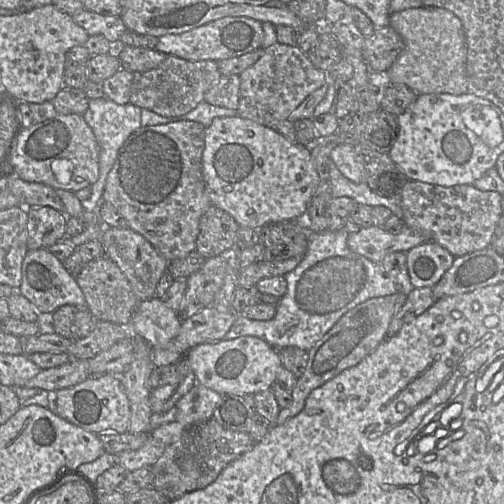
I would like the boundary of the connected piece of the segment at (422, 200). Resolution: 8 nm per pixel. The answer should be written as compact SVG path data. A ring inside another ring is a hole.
M409 180L400 193L402 219L420 232L428 242L436 242L459 257L489 247L501 218L502 194L482 191L472 184L441 186Z

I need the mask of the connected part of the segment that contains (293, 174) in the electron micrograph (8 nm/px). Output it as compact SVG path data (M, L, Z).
M238 115L213 119L206 129L202 159L204 180L212 204L229 213L240 227L260 229L269 224L302 219L319 185L310 146L289 142L273 129Z

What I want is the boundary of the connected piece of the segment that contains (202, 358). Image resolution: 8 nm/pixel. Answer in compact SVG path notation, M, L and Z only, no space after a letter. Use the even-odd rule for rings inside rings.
M241 336L203 343L191 348L184 356L195 373L197 384L202 384L220 394L255 394L272 387L282 366L278 349L255 336Z

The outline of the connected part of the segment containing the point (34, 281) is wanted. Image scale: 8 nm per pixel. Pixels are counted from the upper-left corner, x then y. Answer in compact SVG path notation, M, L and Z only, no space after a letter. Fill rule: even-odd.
M47 248L27 250L22 262L22 283L18 291L30 301L42 317L49 317L64 305L86 307L85 296L76 277L69 273L63 262L58 260Z

